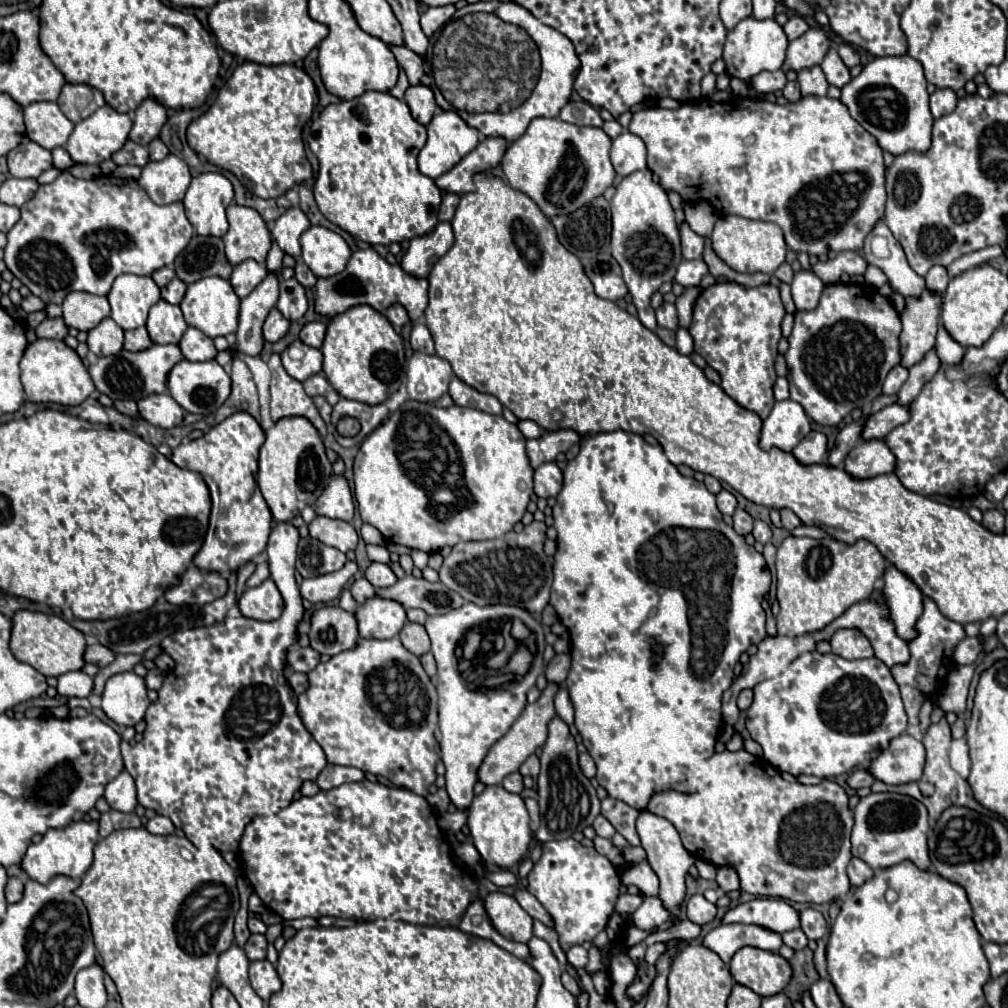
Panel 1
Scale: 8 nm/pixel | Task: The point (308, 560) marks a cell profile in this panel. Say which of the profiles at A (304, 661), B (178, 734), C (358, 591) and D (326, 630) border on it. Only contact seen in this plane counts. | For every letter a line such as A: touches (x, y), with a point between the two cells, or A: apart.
A: apart
B: touches (296, 553)
C: apart
D: apart

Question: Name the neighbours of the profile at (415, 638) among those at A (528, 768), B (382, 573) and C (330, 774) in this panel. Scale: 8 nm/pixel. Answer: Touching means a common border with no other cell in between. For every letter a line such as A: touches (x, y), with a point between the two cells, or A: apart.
A: apart
B: apart
C: apart

